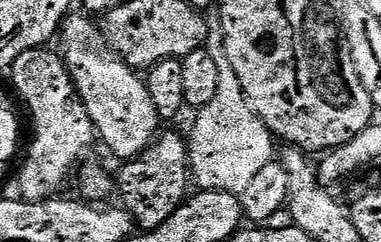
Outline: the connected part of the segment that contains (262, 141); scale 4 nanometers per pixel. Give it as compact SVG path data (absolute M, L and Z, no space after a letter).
M226 57L220 59L220 80L218 93L214 93L214 101L210 101L210 105L199 108L195 115L196 124L192 127L192 139L190 135L188 143L190 175L195 186L205 191L243 193L246 185L254 181L254 176L267 163L273 162L273 132L257 115L255 107L249 103Z

